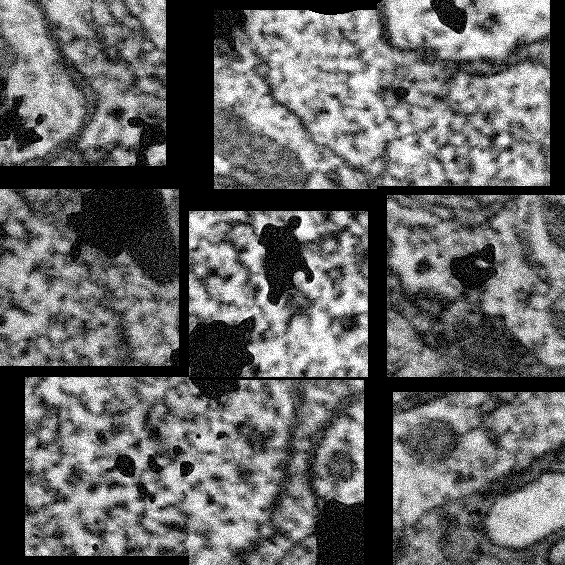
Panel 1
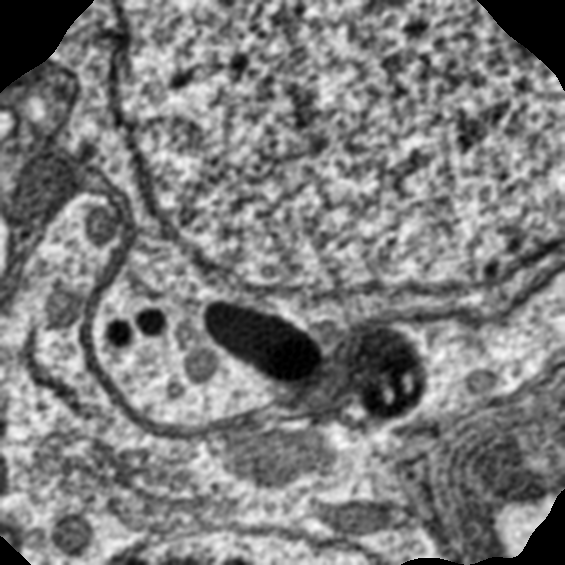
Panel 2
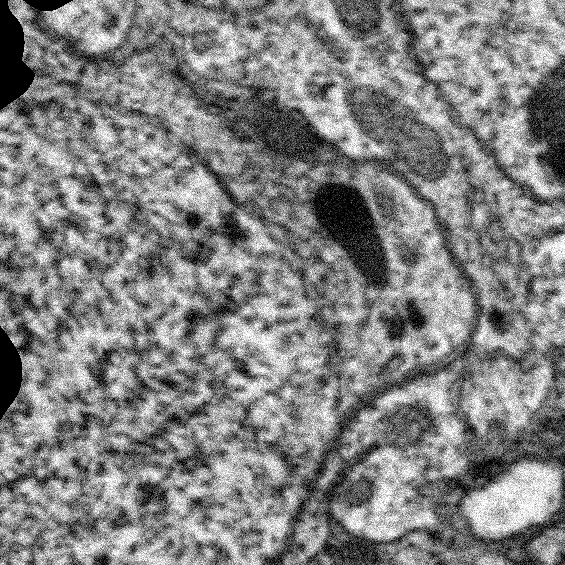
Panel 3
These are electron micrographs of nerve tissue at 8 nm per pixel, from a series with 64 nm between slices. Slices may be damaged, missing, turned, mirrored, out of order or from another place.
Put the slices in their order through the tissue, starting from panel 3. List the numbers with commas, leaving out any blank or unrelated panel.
3, 1, 2

